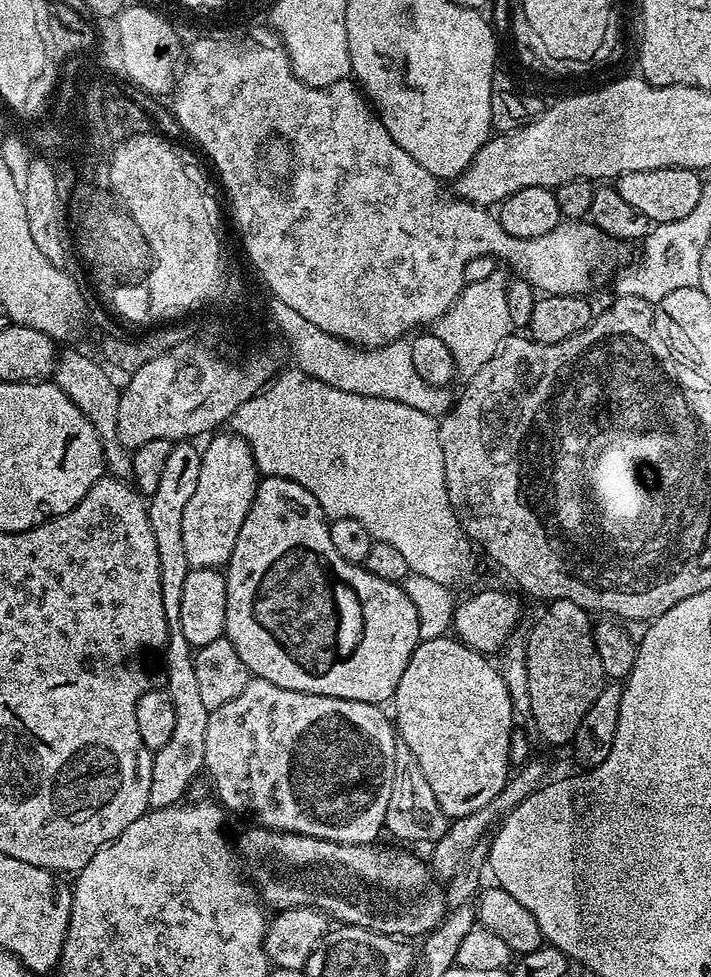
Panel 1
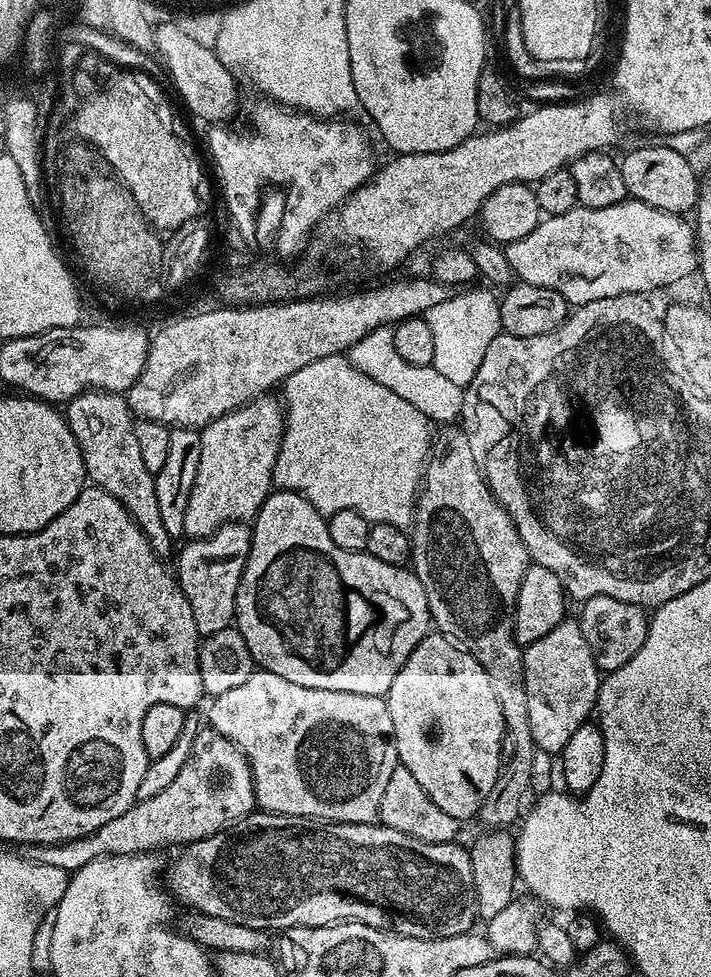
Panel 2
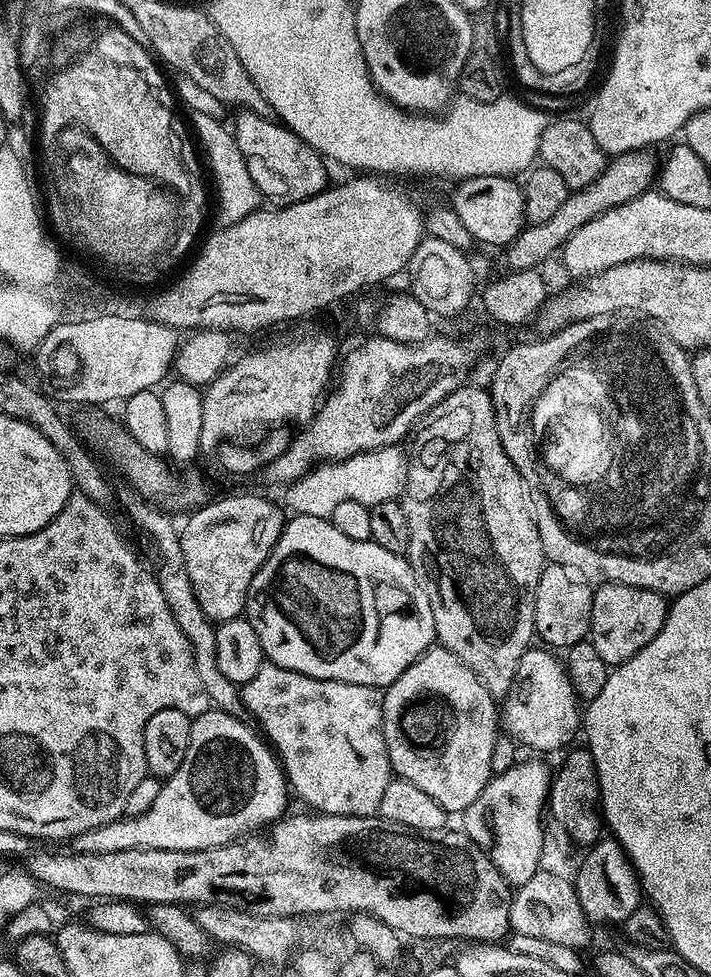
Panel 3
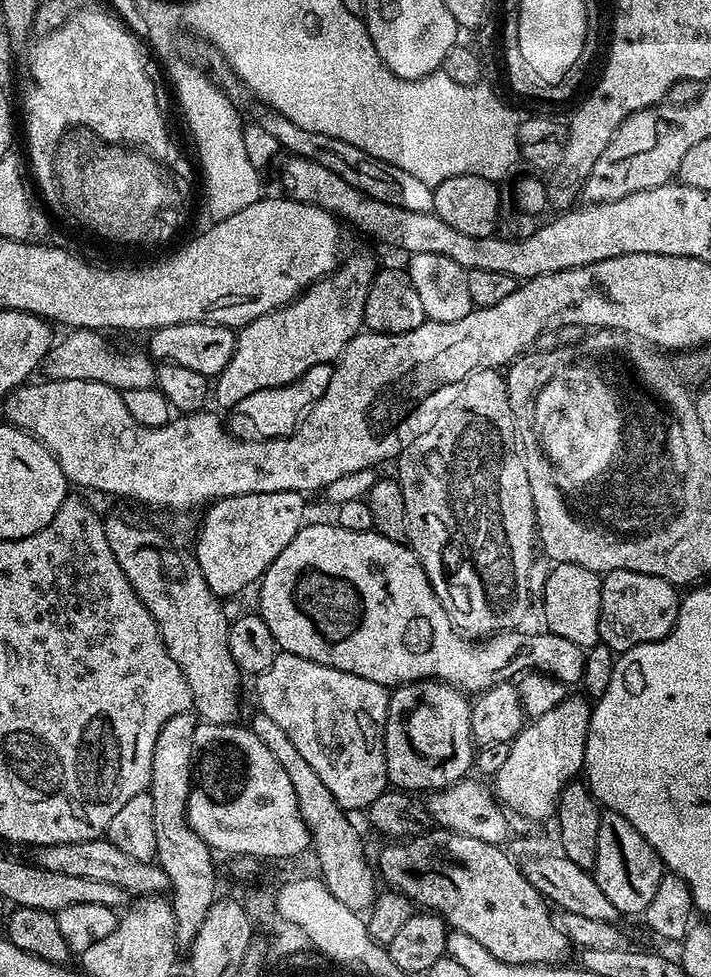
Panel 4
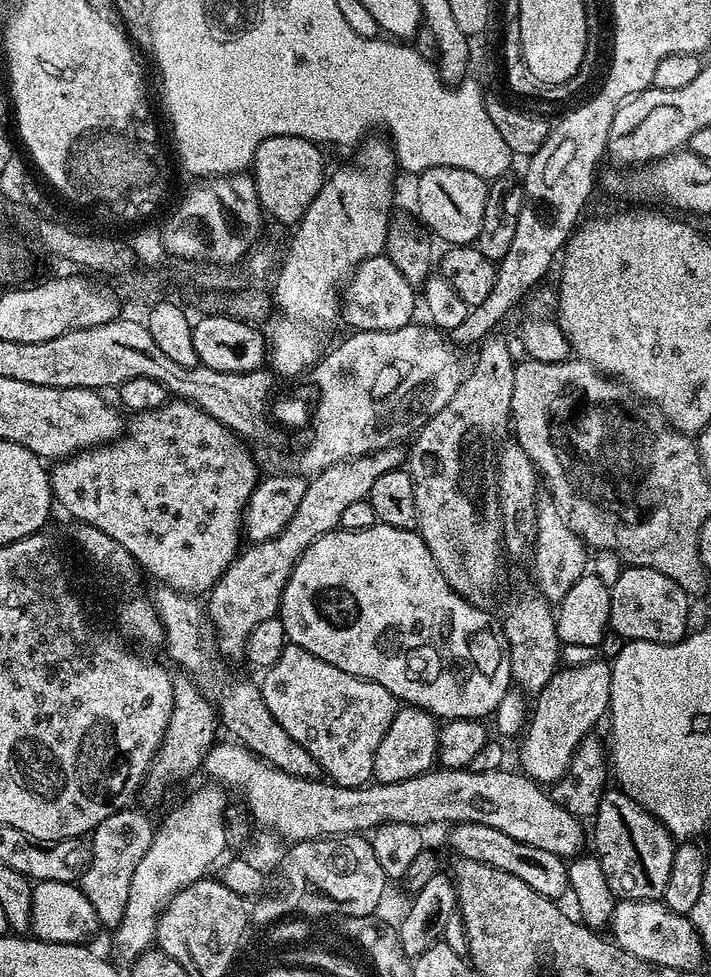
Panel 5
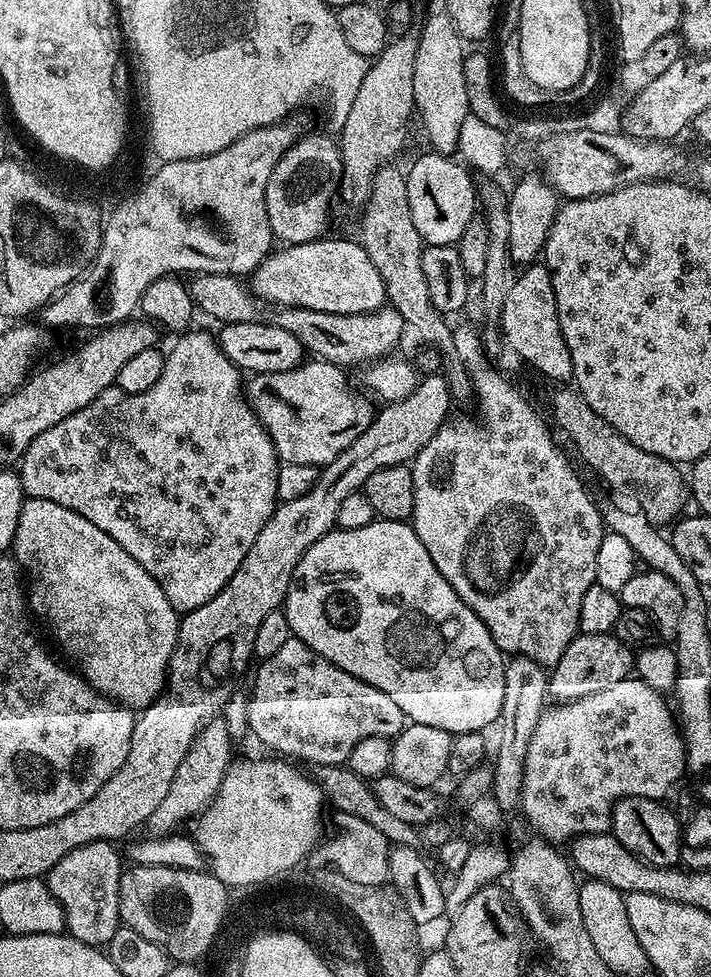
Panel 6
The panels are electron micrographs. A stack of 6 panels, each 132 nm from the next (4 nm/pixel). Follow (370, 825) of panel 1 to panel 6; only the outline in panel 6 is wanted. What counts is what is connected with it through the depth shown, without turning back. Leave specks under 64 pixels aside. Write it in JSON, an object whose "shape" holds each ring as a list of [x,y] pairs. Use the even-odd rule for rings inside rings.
{"shape":[[[294,635],[278,649],[278,654],[259,661],[258,667],[260,669],[252,680],[252,697],[248,700],[248,728],[272,751],[269,753],[279,754],[296,762],[305,760],[310,766],[344,766],[347,765],[354,746],[358,746],[362,738],[371,736],[395,738],[406,723],[406,717],[402,710],[398,710],[394,698],[346,674],[346,670],[334,666],[329,660],[310,650],[306,642],[302,642]]]}

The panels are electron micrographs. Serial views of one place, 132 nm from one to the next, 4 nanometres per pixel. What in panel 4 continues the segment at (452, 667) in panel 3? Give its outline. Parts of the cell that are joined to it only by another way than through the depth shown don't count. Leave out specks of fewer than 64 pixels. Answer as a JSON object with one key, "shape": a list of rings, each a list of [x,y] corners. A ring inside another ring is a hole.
{"shape":[[[439,680],[399,685],[388,698],[384,753],[388,782],[396,790],[431,794],[465,779],[474,768],[469,697],[454,685],[441,684]]]}

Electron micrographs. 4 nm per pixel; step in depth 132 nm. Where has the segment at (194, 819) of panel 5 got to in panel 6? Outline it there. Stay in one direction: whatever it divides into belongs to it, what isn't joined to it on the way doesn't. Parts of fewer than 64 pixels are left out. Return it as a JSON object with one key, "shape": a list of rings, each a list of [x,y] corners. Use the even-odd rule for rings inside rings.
{"shape":[[[213,718],[200,729],[196,741],[190,746],[186,758],[182,758],[174,782],[170,782],[170,790],[166,798],[162,798],[162,806],[150,814],[147,827],[156,834],[172,834],[177,831],[179,824],[184,824],[188,819],[199,817],[205,812],[209,804],[218,794],[222,786],[222,778],[228,765],[232,763],[232,732],[224,718]]]}

